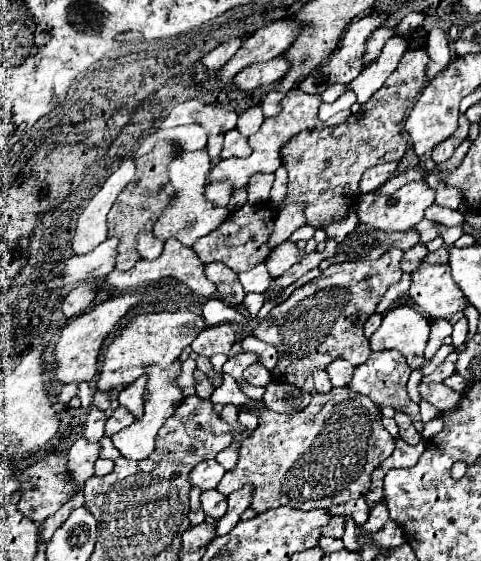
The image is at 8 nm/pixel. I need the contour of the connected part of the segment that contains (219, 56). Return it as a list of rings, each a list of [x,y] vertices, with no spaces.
[[[230,39],[230,41],[222,43],[220,47],[212,49],[212,51],[202,59],[202,65],[204,65],[206,69],[216,69],[216,71],[222,69],[224,63],[228,63],[228,61],[232,59],[232,55],[242,47],[242,41],[244,41],[244,39]]]

